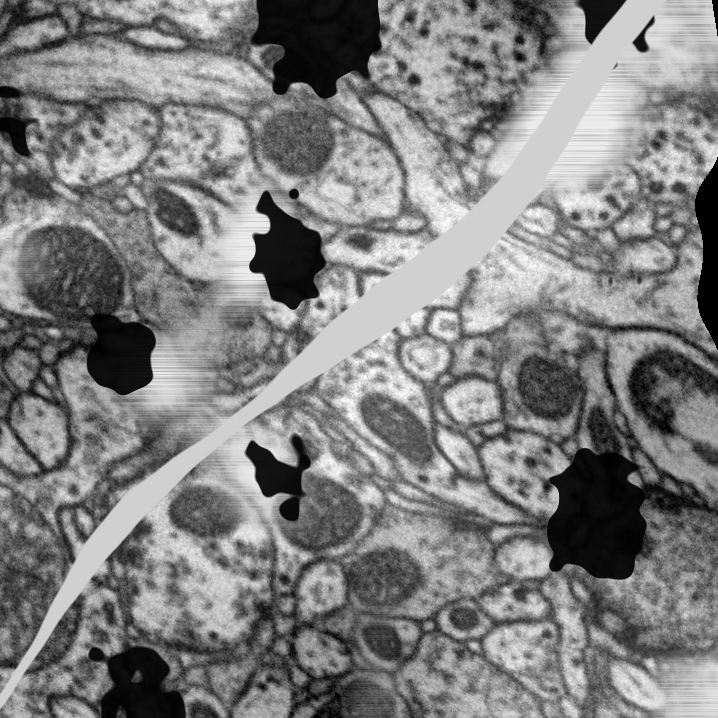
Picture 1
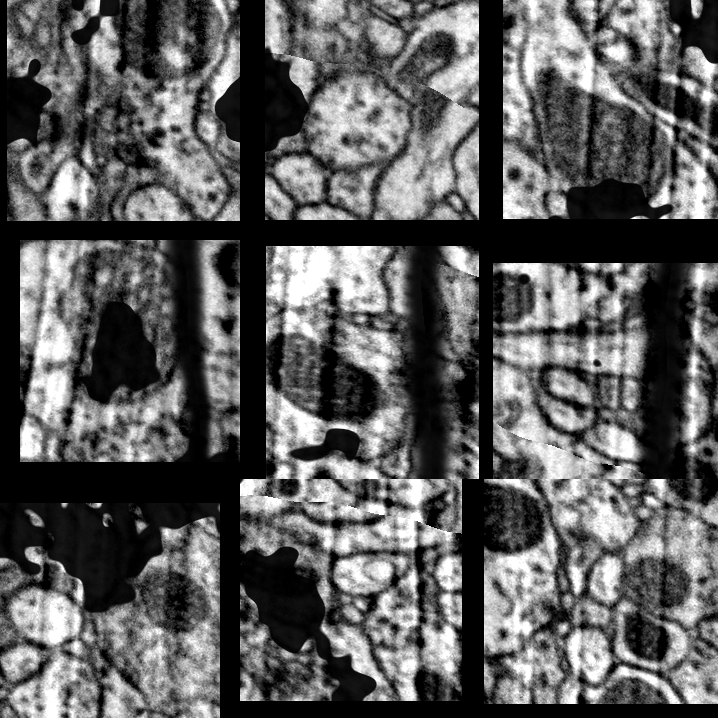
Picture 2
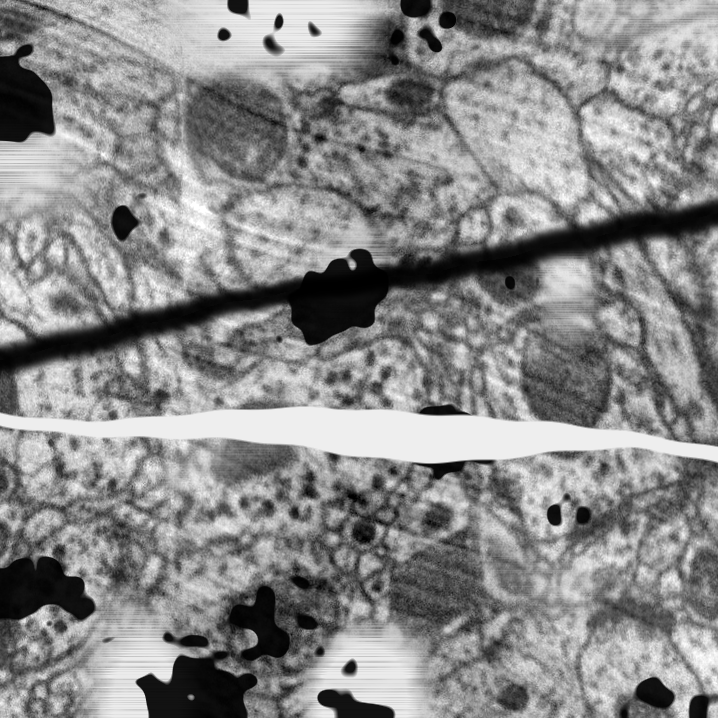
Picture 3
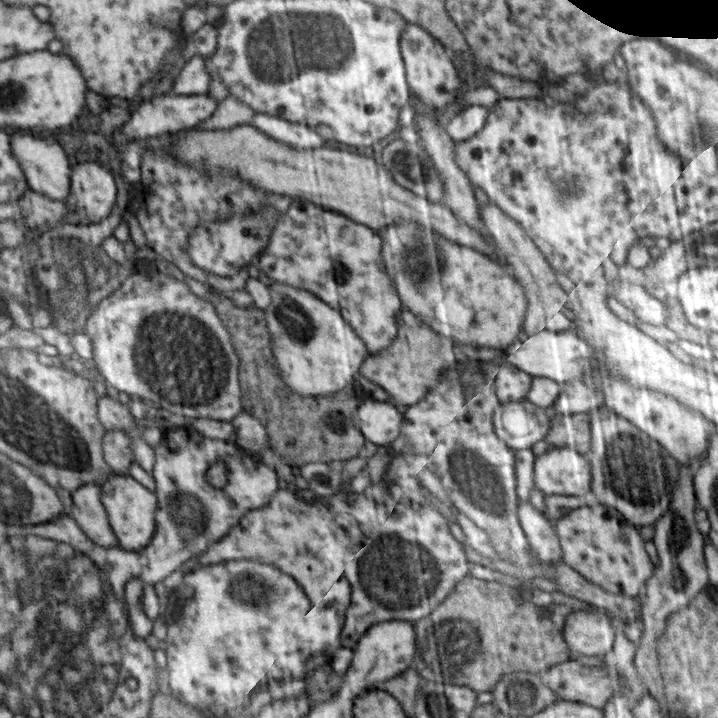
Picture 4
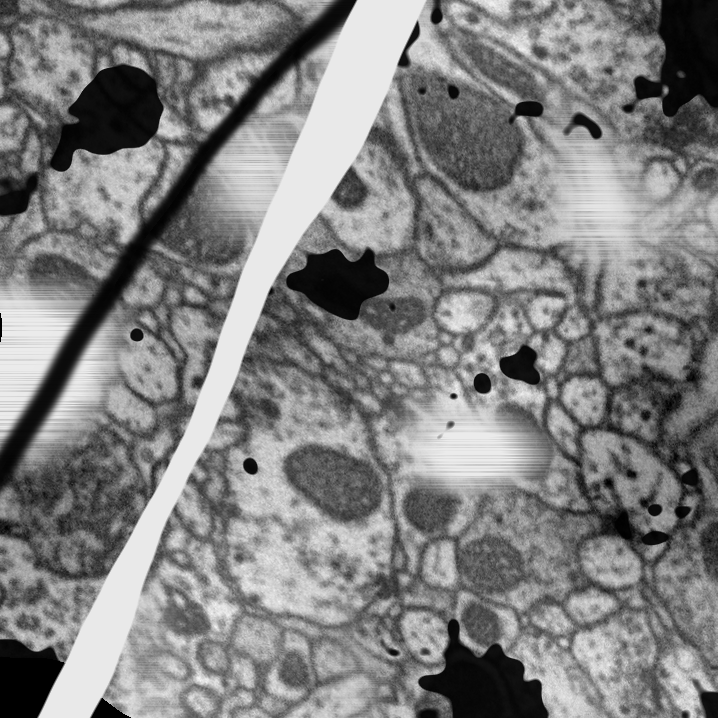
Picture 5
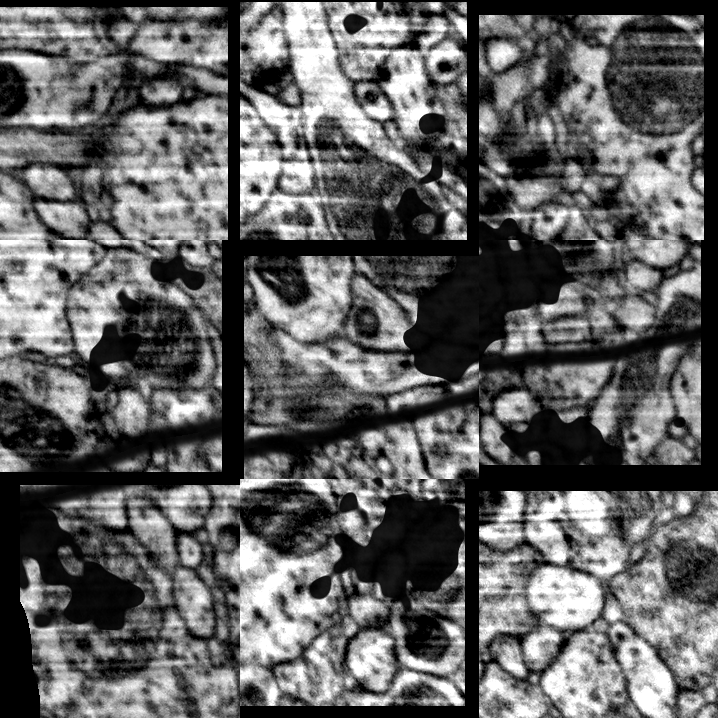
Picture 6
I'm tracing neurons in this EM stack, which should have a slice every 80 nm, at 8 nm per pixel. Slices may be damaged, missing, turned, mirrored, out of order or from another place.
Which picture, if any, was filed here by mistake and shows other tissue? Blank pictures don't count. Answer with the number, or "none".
3

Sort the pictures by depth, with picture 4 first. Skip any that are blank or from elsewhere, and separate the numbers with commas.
4, 1, 5, 2, 6

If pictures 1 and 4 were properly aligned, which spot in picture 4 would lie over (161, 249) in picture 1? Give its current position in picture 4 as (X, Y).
(273, 348)

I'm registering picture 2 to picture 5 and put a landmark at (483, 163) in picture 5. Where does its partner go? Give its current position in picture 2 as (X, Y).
(627, 177)

